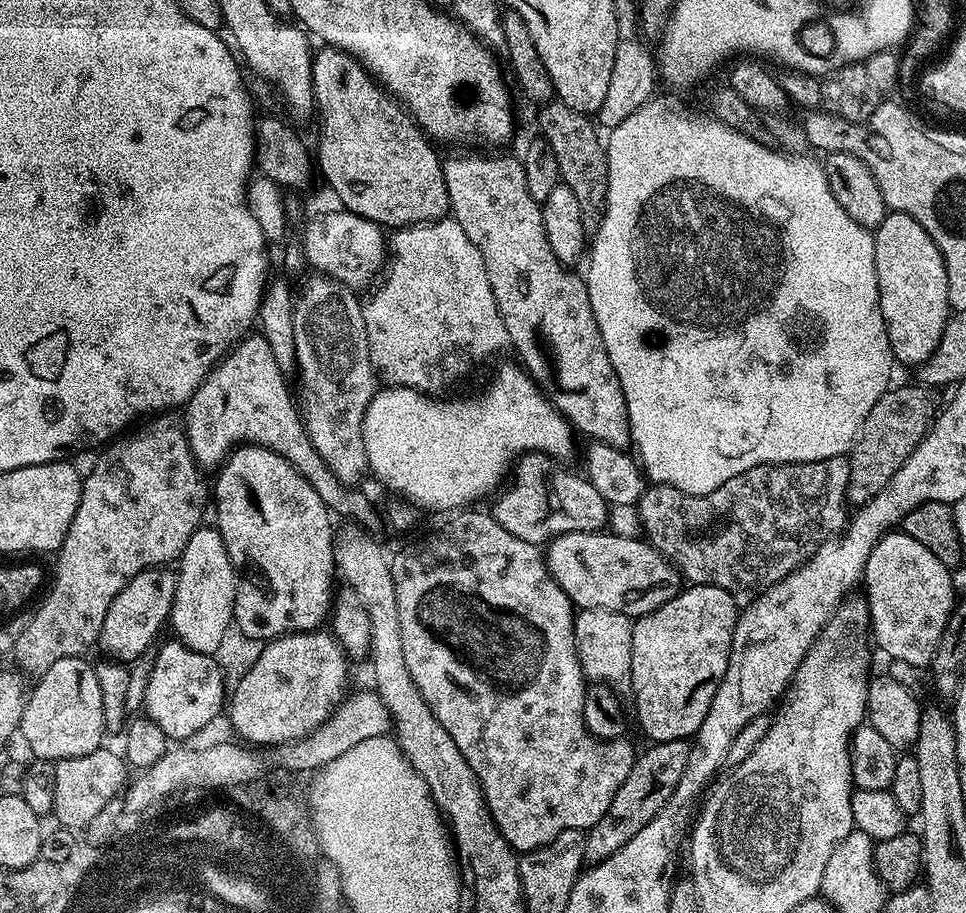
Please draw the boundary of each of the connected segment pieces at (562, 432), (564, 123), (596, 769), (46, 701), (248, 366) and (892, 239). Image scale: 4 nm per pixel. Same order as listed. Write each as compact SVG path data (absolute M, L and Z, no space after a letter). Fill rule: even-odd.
M515 363L513 364L504 364L497 370L496 377L492 380L492 385L484 392L484 401L456 400L453 404L443 404L440 398L433 398L431 395L415 392L413 388L384 386L377 390L372 395L370 403L366 406L366 414L364 415L364 445L366 446L366 458L368 459L371 475L376 475L390 491L397 492L398 495L405 496L408 500L413 500L418 507L425 508L428 512L449 511L448 513L451 513L453 510L464 510L469 506L475 505L472 503L475 500L482 499L483 496L490 495L489 497L491 497L505 483L514 461L529 452L539 452L549 458L555 458L557 461L564 462L564 459L572 452L572 436L574 437L572 425L564 419L564 416L560 412L557 412L552 407L552 401L541 391L536 381L528 375L527 371Z
M560 100L548 101L539 109L538 124L541 137L547 142L557 159L560 181L570 187L581 207L585 233L595 233L604 215L605 196L608 193L608 156L602 138L598 136L585 113L566 106Z
M464 510L459 514L453 515L449 524L441 526L437 532L432 532L429 536L421 538L417 544L408 544L396 557L392 556L390 565L393 576L394 598L397 599L398 608L398 626L401 628L402 651L405 655L406 666L409 667L410 678L417 684L422 698L429 704L430 710L434 714L434 718L446 730L446 734L450 734L450 738L454 738L454 746L458 746L458 750L462 754L462 758L466 758L466 762L470 766L470 770L474 770L474 774L480 783L480 789L484 792L484 800L488 803L488 809L492 815L492 821L498 826L500 833L506 838L506 842L517 853L525 854L534 852L536 849L547 849L552 841L556 840L563 831L566 830L587 830L593 828L601 818L606 814L606 810L610 810L614 794L618 794L618 786L622 786L622 782L626 782L626 774L630 774L630 770L634 766L638 755L637 749L632 749L626 741L620 740L624 738L597 738L593 733L588 732L583 720L583 706L586 697L586 677L580 668L580 659L576 653L576 621L574 619L574 605L566 593L560 588L558 582L548 572L545 553L541 551L537 545L530 542L522 542L522 538L514 538L514 534L510 534L510 530L502 530L502 526L498 526L498 522L487 511L472 512L476 510Z
M81 656L62 658L47 668L37 688L25 701L18 729L32 755L39 761L55 762L90 754L103 743L106 734L101 687L95 667Z
M249 334L237 340L227 353L221 356L207 378L198 386L198 390L194 390L188 403L183 405L182 423L192 456L201 469L216 470L228 459L228 454L233 448L245 442L261 444L263 448L274 450L279 456L290 461L308 479L310 486L314 486L314 490L325 502L331 501L333 491L341 487L340 480L314 450L308 431L304 429L293 389L291 392L284 381L284 372L285 369L276 361L274 350L270 350L270 342L263 334Z
M889 211L874 235L880 309L888 325L890 350L899 363L919 366L934 354L950 315L944 259L930 234L901 212Z

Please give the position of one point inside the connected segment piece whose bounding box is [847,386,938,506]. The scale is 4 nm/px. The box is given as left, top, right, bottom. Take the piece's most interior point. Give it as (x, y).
(899, 421)

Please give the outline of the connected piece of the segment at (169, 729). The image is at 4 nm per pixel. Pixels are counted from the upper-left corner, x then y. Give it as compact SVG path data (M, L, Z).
M172 638L169 639L169 644L164 644L156 652L156 661L152 664L152 673L148 676L148 685L144 688L144 708L143 711L149 718L151 718L155 724L162 730L162 734L168 736L169 741L177 742L190 738L191 735L201 735L204 732L203 728L215 718L216 715L221 715L222 712L222 696L220 700L220 668L216 665L217 657L215 655L207 656L201 652L195 652L186 647L186 645L180 643L179 640Z

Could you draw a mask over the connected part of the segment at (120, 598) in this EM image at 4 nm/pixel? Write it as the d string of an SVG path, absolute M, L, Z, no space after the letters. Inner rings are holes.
M168 568L148 569L132 578L113 598L107 610L98 641L104 654L109 659L124 664L131 664L130 662L138 659L153 642L162 624L167 623L175 589L176 575Z

